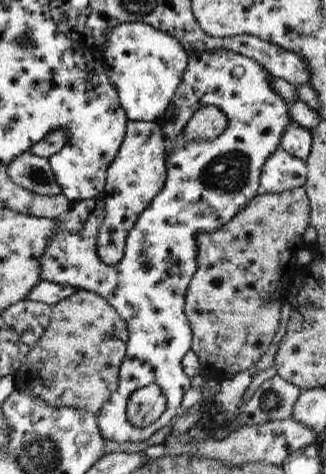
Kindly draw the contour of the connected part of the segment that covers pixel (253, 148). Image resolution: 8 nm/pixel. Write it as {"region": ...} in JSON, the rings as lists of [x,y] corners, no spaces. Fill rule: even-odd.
{"region":[[[191,51],[188,54],[187,68],[185,68],[185,74],[183,74],[183,82],[179,84],[179,88],[175,91],[174,97],[171,99],[167,110],[164,112],[162,118],[158,121],[164,134],[170,138],[167,140],[165,145],[165,154],[167,154],[166,160],[166,181],[164,187],[157,193],[153,200],[148,204],[148,207],[143,210],[142,214],[138,216],[135,224],[131,227],[131,230],[126,236],[126,247],[124,250],[124,257],[116,265],[105,264],[98,255],[96,249],[96,236],[100,229],[101,223],[104,219],[104,210],[95,209],[95,199],[83,199],[78,203],[73,203],[70,209],[63,214],[58,224],[58,229],[54,232],[48,247],[42,252],[40,256],[40,280],[46,280],[47,282],[59,284],[59,285],[71,285],[71,287],[84,289],[87,291],[95,292],[103,296],[105,300],[119,313],[119,316],[127,323],[128,328],[128,345],[126,353],[121,363],[119,371],[118,387],[116,391],[110,396],[110,399],[103,405],[103,408],[97,413],[97,422],[101,431],[102,436],[105,439],[115,440],[115,442],[145,442],[149,440],[155,432],[161,430],[163,426],[167,426],[169,421],[173,421],[177,415],[181,412],[184,407],[184,394],[192,389],[192,380],[189,376],[184,373],[182,367],[182,360],[185,354],[191,350],[192,347],[192,328],[187,316],[185,316],[184,306],[185,297],[187,293],[187,287],[193,280],[194,274],[197,268],[197,255],[199,252],[198,236],[205,234],[205,232],[215,232],[219,230],[223,224],[227,224],[239,211],[244,209],[244,206],[258,193],[260,174],[262,171],[263,163],[268,158],[271,158],[281,146],[281,135],[285,130],[285,127],[293,121],[289,114],[288,104],[286,100],[275,92],[274,83],[271,83],[273,76],[267,69],[263,68],[259,62],[254,58],[249,58],[241,54],[236,54],[230,51],[227,52],[213,52],[209,54],[209,51],[195,52]],[[201,107],[217,107],[225,116],[228,118],[228,128],[221,132],[219,136],[213,138],[213,141],[205,140],[182,140],[181,134],[187,121],[199,110]],[[148,384],[158,384],[166,396],[166,409],[163,414],[153,424],[147,426],[133,426],[126,415],[126,405],[129,397],[133,392],[143,388]]]}

